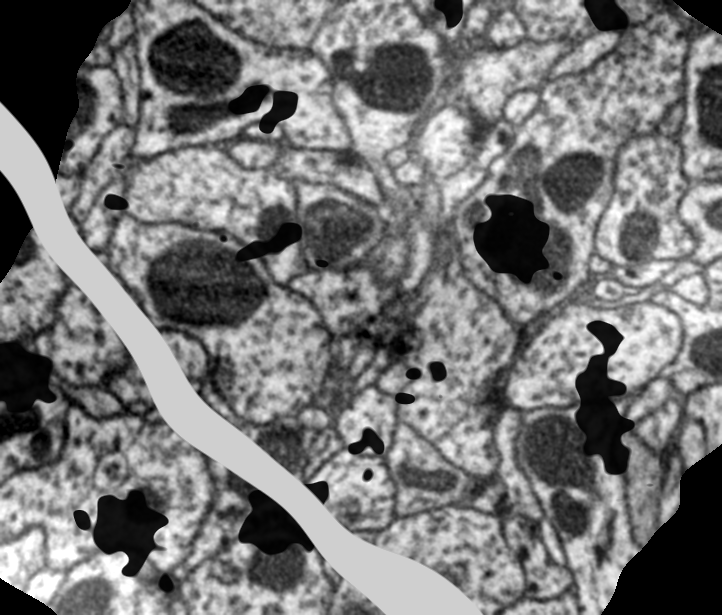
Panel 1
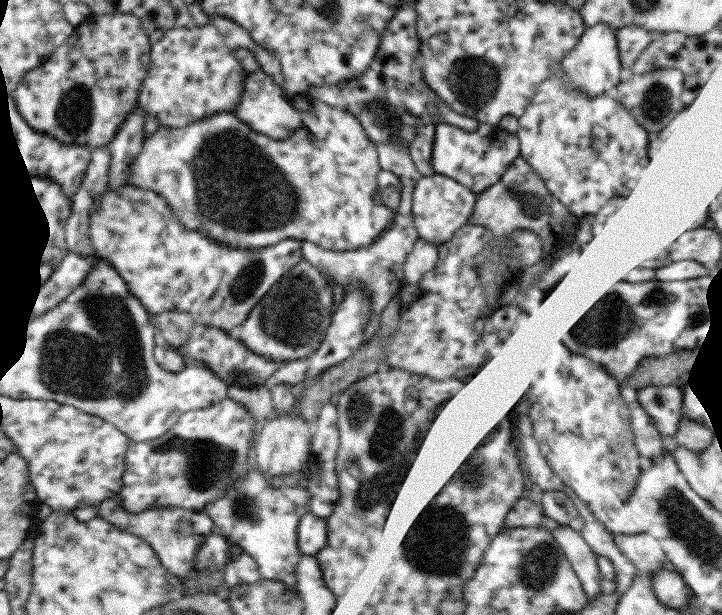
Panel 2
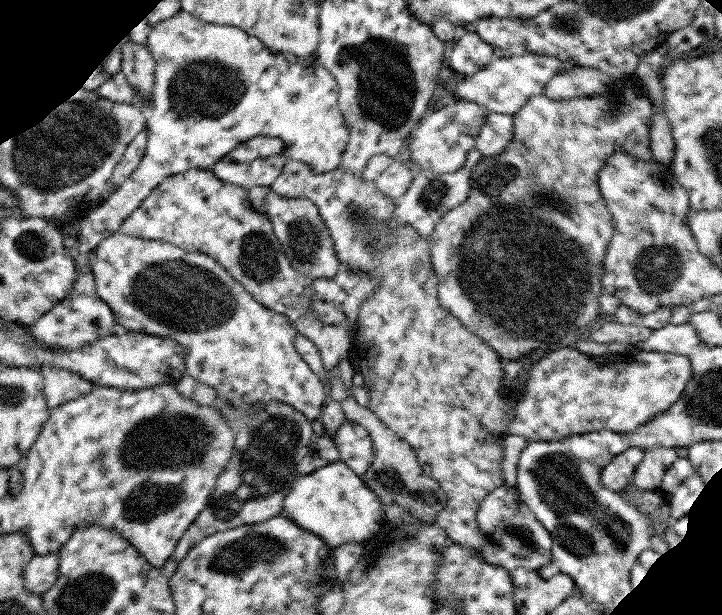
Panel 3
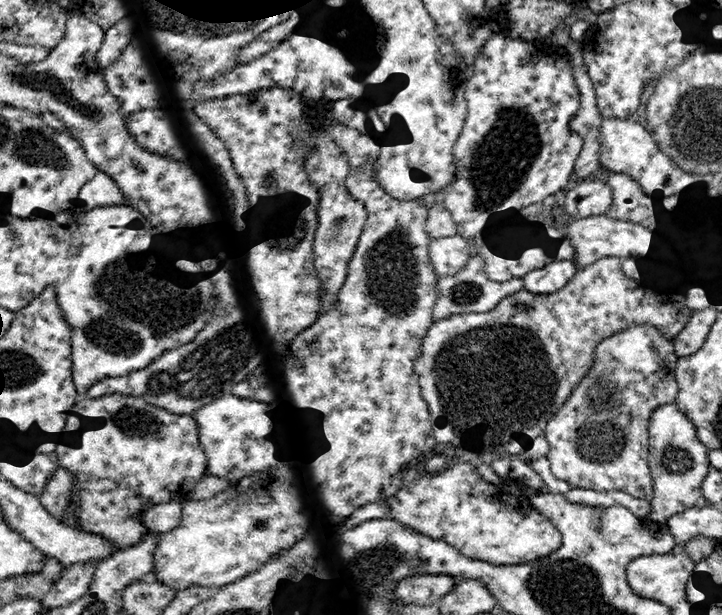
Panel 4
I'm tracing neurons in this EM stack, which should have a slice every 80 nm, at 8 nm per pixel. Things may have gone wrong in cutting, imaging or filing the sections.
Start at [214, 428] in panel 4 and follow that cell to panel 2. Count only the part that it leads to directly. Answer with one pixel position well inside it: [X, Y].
[476, 159]

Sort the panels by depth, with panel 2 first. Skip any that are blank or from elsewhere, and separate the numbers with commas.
2, 1, 3, 4

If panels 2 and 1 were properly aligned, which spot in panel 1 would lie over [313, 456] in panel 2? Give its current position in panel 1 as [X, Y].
[470, 155]

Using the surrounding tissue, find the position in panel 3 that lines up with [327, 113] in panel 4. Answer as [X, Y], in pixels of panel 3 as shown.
[225, 166]

